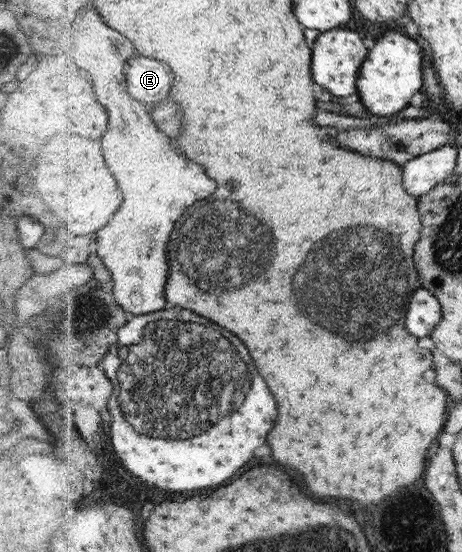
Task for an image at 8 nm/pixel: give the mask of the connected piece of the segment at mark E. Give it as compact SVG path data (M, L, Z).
M138 55L127 62L126 78L133 97L149 106L169 99L176 82L176 75L168 63Z

